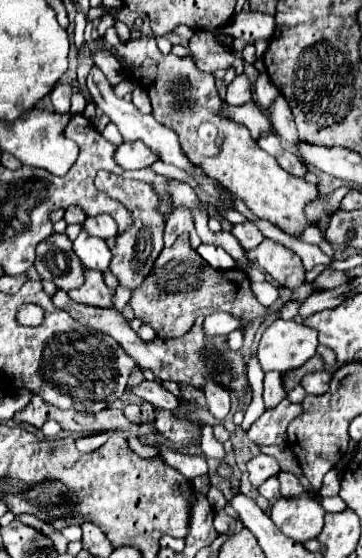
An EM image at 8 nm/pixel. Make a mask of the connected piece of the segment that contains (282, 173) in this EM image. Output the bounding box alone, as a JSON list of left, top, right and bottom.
[105,27,317,235]

